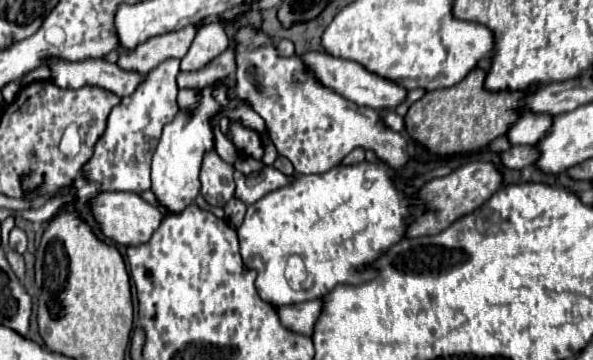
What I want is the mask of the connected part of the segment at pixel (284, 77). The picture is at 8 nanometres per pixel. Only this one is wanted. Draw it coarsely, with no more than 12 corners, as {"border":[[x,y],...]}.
{"border":[[240,28],[236,94],[298,174],[362,146],[400,172],[406,140]]}

